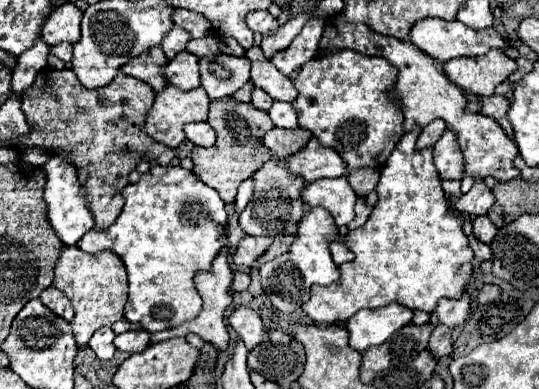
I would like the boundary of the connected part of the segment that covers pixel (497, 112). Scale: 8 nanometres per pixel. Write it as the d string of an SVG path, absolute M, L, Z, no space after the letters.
M490 96L490 98L480 98L480 100L482 100L482 114L494 118L504 128L504 132L512 138L514 130L512 130L508 116L506 116L508 108L510 108L510 100L502 98L502 96Z

